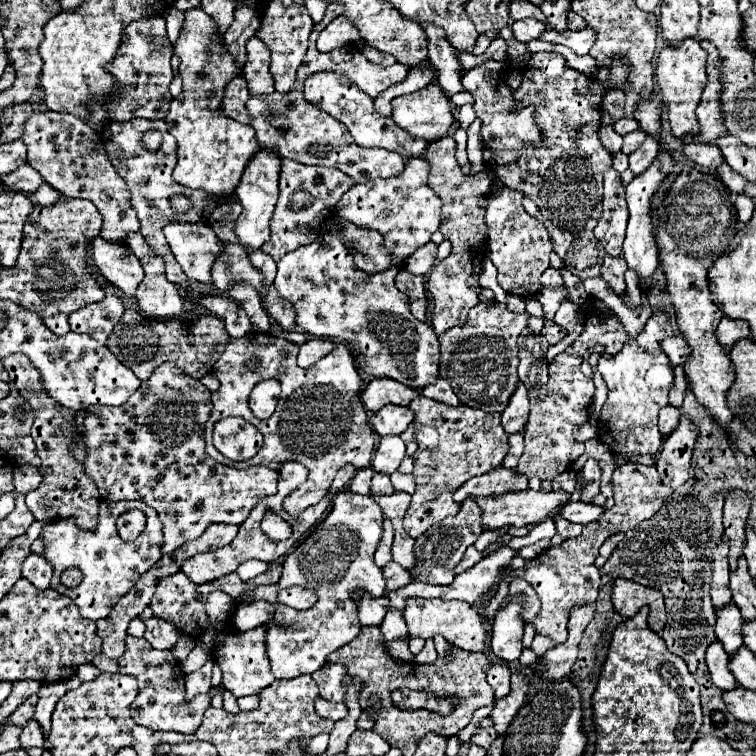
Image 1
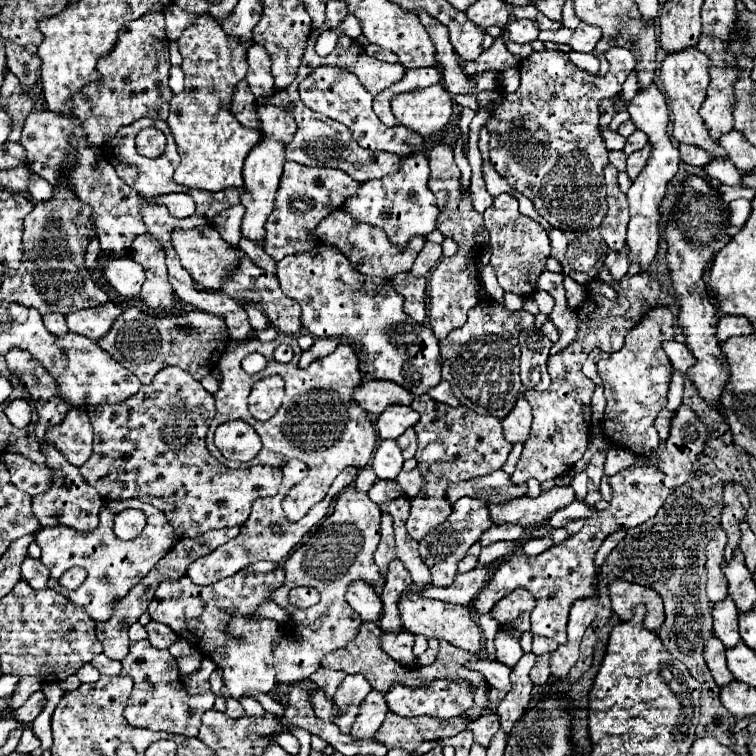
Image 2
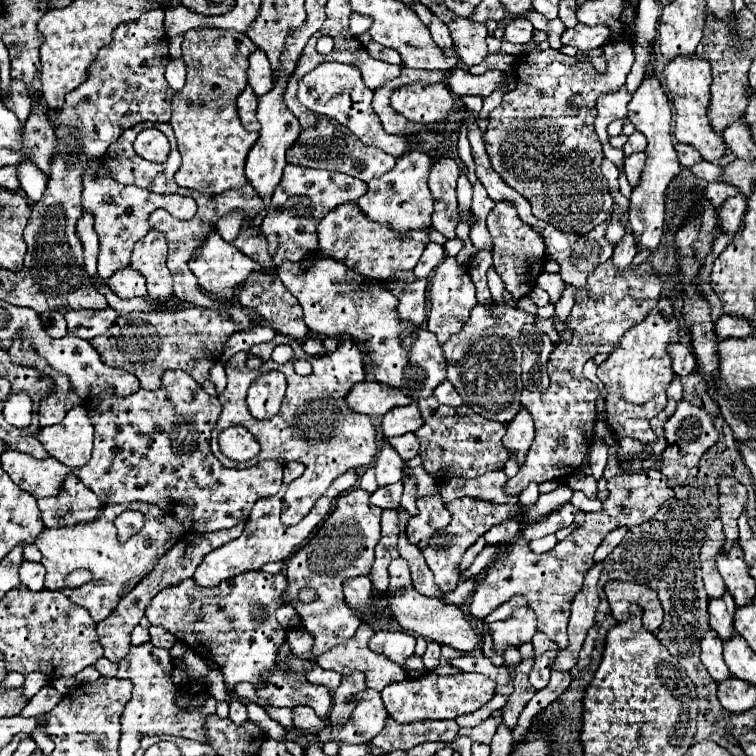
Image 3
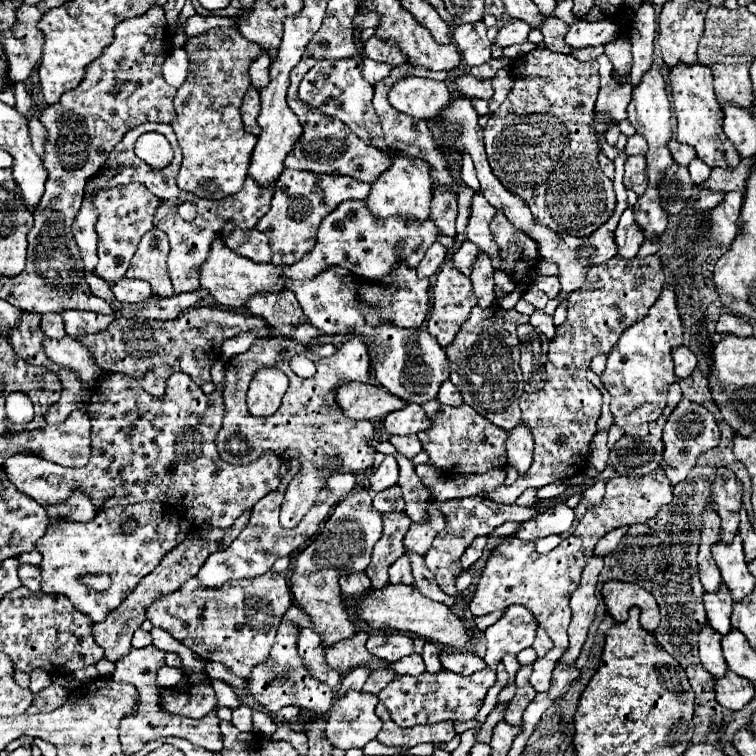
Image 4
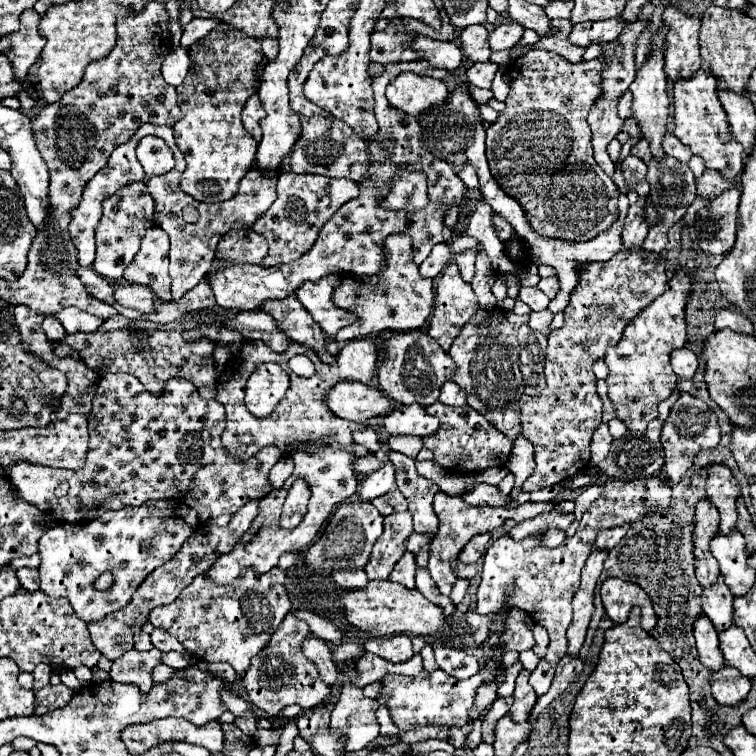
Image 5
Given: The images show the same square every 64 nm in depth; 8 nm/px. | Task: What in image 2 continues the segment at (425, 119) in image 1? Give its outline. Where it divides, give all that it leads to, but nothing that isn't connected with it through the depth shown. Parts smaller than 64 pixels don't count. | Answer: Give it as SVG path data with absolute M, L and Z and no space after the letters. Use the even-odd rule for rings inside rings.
M442 82L392 98L392 112L396 120L420 136L438 134L448 124L452 106L452 96Z

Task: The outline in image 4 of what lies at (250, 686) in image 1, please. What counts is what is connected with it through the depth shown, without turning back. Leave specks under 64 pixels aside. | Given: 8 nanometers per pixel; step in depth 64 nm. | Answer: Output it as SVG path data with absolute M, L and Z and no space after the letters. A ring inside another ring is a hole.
M270 570L270 572L262 574L262 576L228 581L224 583L224 586L220 586L220 588L206 588L204 584L200 584L200 580L190 578L184 584L184 588L172 592L168 596L162 596L160 600L156 600L148 608L146 618L156 628L162 628L162 630L170 632L178 642L188 646L202 660L222 662L236 676L248 678L256 664L268 660L268 652L272 648L276 630L278 630L278 626L282 622L284 612L290 606L292 606L292 594L290 594L290 588L286 584L286 574Z

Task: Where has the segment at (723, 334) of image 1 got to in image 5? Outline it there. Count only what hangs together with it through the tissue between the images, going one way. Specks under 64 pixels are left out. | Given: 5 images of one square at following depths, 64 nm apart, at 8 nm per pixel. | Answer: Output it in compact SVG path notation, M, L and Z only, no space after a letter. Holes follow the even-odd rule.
M728 308L720 310L720 314L716 316L714 326L716 326L718 330L730 328L730 330L740 332L740 334L752 334L752 322L750 322L744 314L740 314L740 312L736 312L736 310L728 310Z

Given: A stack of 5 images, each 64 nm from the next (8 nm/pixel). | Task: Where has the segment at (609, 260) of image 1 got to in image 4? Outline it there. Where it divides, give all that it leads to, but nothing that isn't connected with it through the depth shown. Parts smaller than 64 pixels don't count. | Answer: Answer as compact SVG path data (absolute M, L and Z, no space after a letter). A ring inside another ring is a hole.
M626 208L620 218L620 224L616 228L618 254L622 258L634 258L638 254L642 242L644 242L644 238L640 236L640 226L636 224L636 218L634 218L634 208Z

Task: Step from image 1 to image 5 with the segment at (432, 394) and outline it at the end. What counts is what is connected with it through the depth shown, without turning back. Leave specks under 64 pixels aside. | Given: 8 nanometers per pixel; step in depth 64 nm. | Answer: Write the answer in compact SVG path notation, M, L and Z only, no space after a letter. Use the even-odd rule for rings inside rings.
M448 380L442 386L442 394L440 394L440 402L444 402L446 406L464 406L466 404L466 396L460 390L460 386L452 380Z

